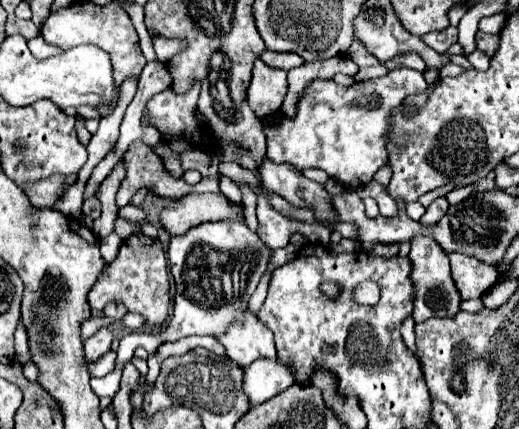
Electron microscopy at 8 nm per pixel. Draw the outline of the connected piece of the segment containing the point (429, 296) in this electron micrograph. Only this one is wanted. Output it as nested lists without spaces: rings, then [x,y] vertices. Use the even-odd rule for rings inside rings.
[[[418,236],[412,240],[412,250],[408,254],[408,258],[412,260],[412,284],[416,288],[416,302],[414,302],[414,310],[412,310],[412,318],[416,324],[428,320],[428,318],[444,318],[444,316],[454,316],[460,310],[460,294],[454,288],[454,280],[450,276],[450,262],[448,256],[442,252],[442,248],[426,238],[426,236]]]

